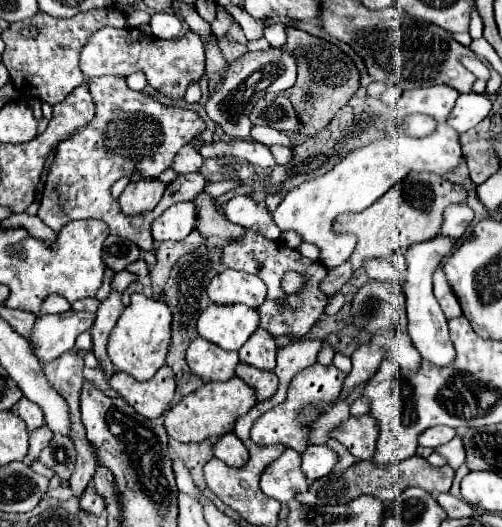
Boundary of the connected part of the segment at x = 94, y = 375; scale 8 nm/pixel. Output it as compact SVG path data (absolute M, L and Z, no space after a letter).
M84 368L84 380L90 382L92 386L96 386L98 390L102 390L106 396L119 398L120 395L110 388L108 384L108 376L102 372L102 368Z

